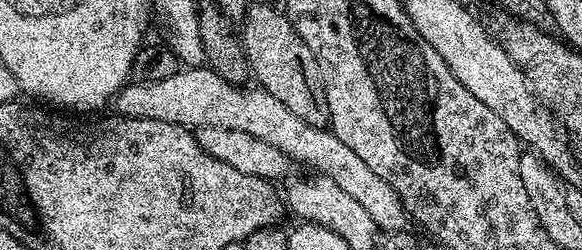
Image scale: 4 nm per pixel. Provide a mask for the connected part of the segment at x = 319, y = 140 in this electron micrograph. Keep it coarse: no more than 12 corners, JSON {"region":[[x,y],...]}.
{"region":[[211,68],[133,81],[122,117],[247,131],[332,179],[378,230],[407,210],[328,127]]}

